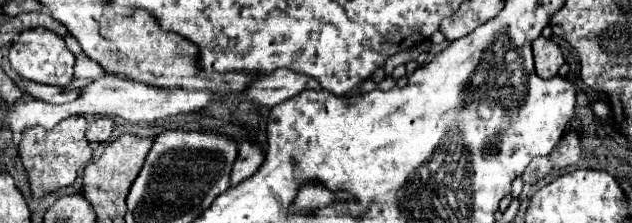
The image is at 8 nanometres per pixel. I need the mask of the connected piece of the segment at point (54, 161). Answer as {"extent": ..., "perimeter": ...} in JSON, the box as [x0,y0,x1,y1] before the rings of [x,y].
{"extent":[19,116,93,200],"perimeter":[[[75,116],[75,118],[67,118],[59,122],[59,126],[51,130],[43,130],[35,126],[23,132],[23,140],[19,144],[19,156],[29,174],[29,186],[31,186],[33,198],[39,200],[53,194],[59,188],[71,186],[77,176],[77,170],[91,162],[93,150],[85,138],[85,130],[87,130],[85,118]]]}

